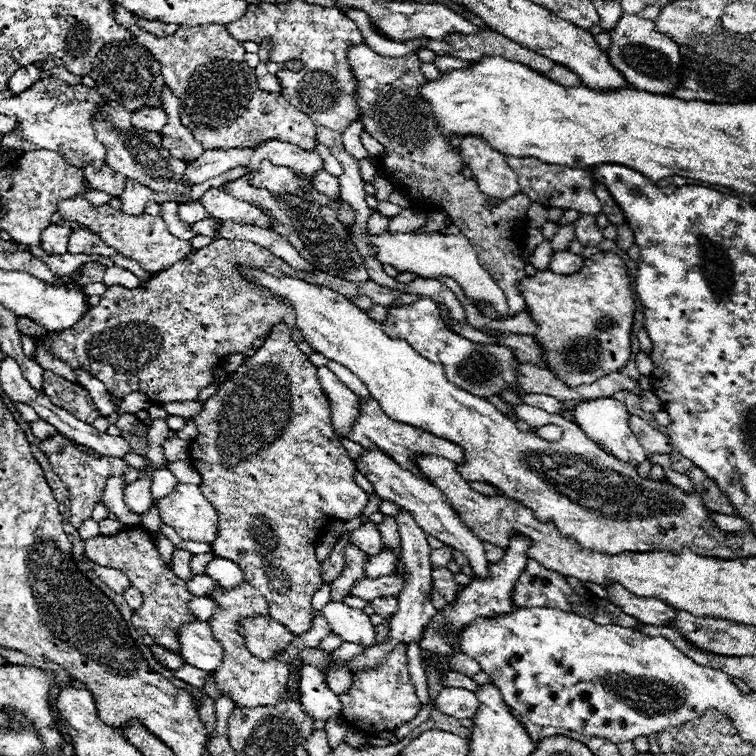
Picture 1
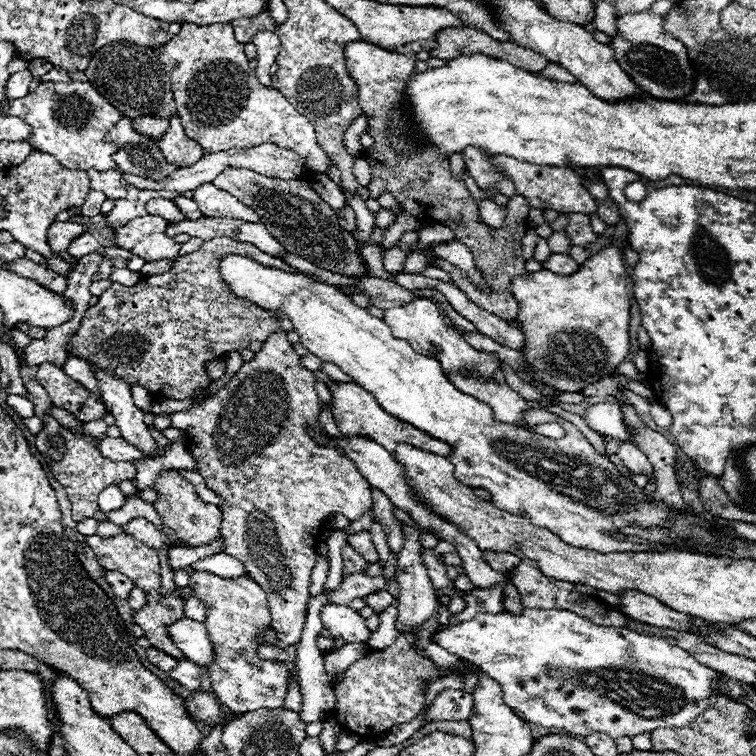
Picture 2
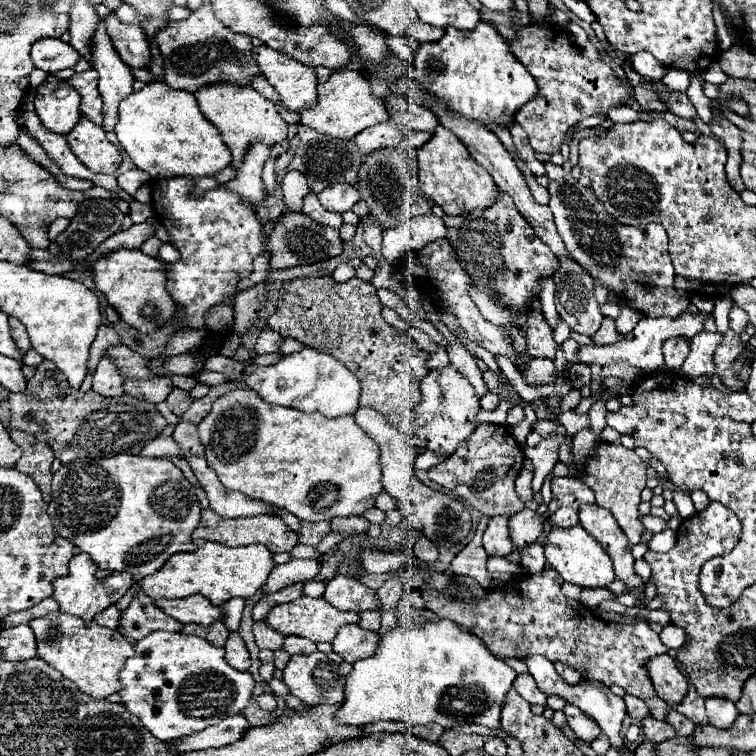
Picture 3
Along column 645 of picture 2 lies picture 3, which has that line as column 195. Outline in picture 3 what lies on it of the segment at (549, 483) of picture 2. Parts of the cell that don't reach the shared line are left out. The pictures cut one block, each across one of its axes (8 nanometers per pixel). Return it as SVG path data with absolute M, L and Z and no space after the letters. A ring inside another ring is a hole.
M118 454L114 458L80 458L64 464L52 478L52 500L48 504L48 514L56 530L82 552L90 554L90 560L100 570L124 570L130 572L136 582L160 570L172 554L198 550L190 538L192 530L200 522L196 492L182 476L180 468L164 458Z

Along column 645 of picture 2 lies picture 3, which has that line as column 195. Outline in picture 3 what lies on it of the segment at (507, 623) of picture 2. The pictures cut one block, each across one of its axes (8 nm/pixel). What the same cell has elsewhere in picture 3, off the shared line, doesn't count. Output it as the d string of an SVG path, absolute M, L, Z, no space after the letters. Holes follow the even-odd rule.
M162 630L150 632L146 638L134 644L134 656L126 660L120 672L122 688L118 694L122 696L122 704L132 716L136 716L142 722L142 726L148 732L152 732L162 742L170 742L200 732L208 726L214 726L218 720L222 720L228 714L240 714L250 704L256 682L250 672L232 668L224 660L224 654L226 654L224 648L218 648L200 636L162 632Z

